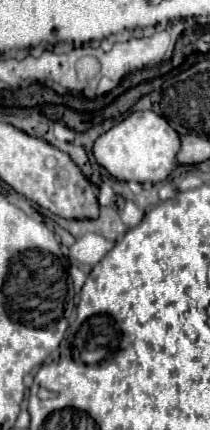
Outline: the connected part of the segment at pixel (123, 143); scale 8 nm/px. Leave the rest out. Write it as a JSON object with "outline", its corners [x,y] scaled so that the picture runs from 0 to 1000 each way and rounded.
{"outline":[[[638,258],[581,286],[543,291],[514,309],[457,323],[448,365],[533,412],[571,421],[752,426],[781,421],[848,384],[848,337],[857,319],[781,272],[733,258]]]}

